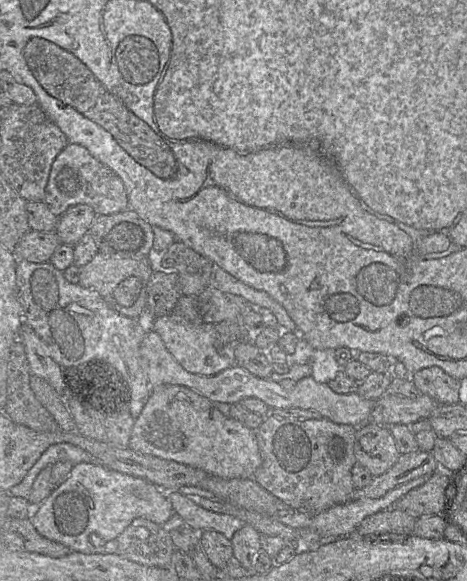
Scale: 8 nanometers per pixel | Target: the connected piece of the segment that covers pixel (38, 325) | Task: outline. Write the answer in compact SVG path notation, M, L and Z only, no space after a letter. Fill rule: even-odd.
M17 259L16 284L24 324L30 326L39 337L45 353L62 368L90 360L112 365L128 385L128 411L136 419L152 391L147 362L140 355L140 346L148 330L144 319L119 314L97 291L68 282L63 272L50 261L33 263Z

